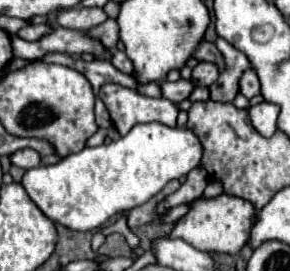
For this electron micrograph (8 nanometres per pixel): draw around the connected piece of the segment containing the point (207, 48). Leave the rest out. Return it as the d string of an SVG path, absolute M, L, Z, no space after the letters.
M201 41L199 47L193 51L193 57L195 57L197 61L211 61L211 63L217 63L217 65L219 65L219 71L223 71L223 57L221 57L221 53L217 51L215 43Z

